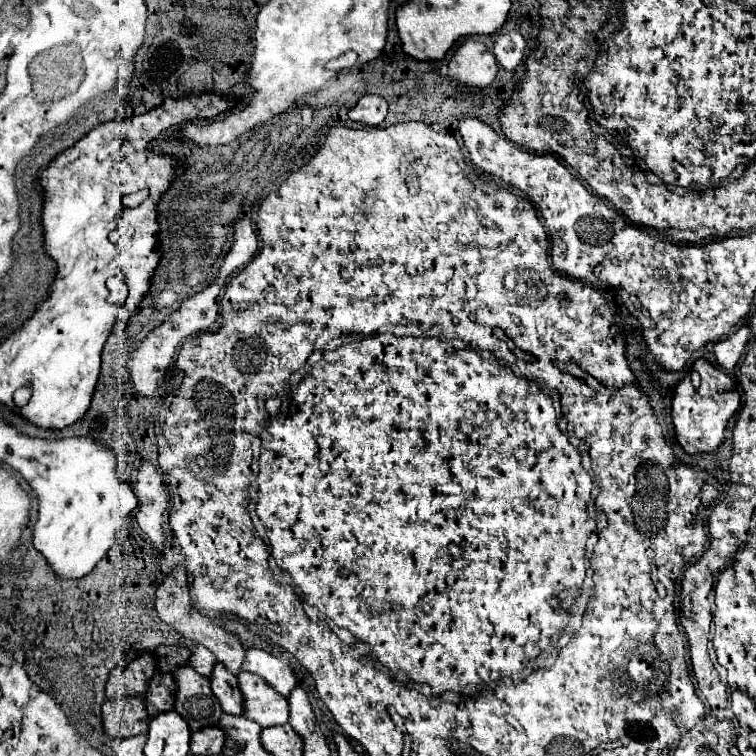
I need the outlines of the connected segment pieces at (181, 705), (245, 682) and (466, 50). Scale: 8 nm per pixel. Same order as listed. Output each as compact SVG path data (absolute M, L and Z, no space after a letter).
M180 666L172 676L178 686L174 710L186 720L188 728L196 732L204 726L214 726L222 716L222 708L210 690L208 676L190 670L190 666Z
M240 672L238 688L244 698L242 716L258 722L260 726L274 726L288 722L288 702L272 686L266 686L258 676Z
M468 40L464 42L448 62L448 76L468 86L488 86L498 72L494 54L482 44Z

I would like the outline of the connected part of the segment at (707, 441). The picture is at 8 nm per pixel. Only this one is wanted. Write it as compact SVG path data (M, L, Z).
M700 358L694 362L694 370L702 378L700 386L694 388L690 382L690 376L684 376L676 384L674 398L672 398L672 422L676 430L676 440L688 454L716 450L722 444L724 430L726 430L730 416L740 406L740 396L734 388L734 382L720 368L714 368L708 360Z

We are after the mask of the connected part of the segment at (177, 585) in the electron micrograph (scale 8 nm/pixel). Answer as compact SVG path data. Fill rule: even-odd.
M182 566L174 568L174 570L160 582L160 586L158 586L158 590L156 590L154 606L156 606L156 612L158 612L158 616L160 616L162 622L170 624L170 626L172 626L176 632L180 632L184 638L206 646L206 648L216 656L216 660L222 662L232 674L238 674L238 672L240 672L240 664L242 664L242 658L244 658L242 642L238 640L238 636L228 634L224 628L220 628L218 624L214 624L208 616L198 614L198 612L190 606L188 580L186 580L186 570L184 570Z

